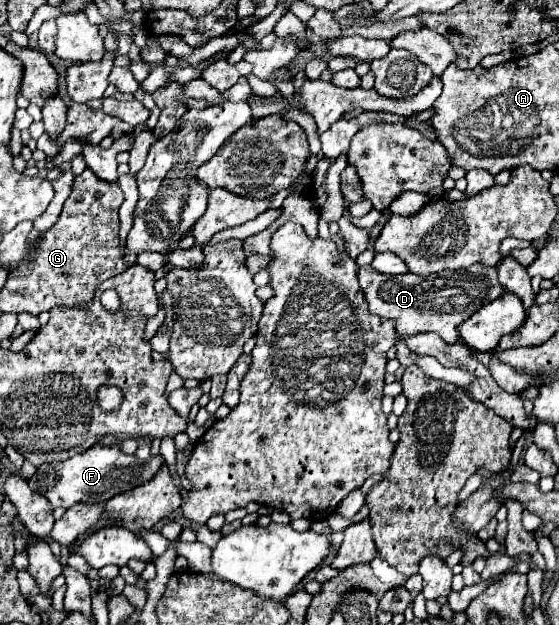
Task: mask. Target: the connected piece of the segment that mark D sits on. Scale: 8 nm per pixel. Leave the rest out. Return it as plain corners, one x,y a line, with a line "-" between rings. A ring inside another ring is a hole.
479,264
469,266
467,270
445,270
429,276
417,276
411,272
387,276
373,270
373,266
361,266
357,268
357,280
369,304
369,312
393,320
399,338
435,332
447,344
455,344
459,340
457,326
465,318
503,294
503,286
497,282
497,268

